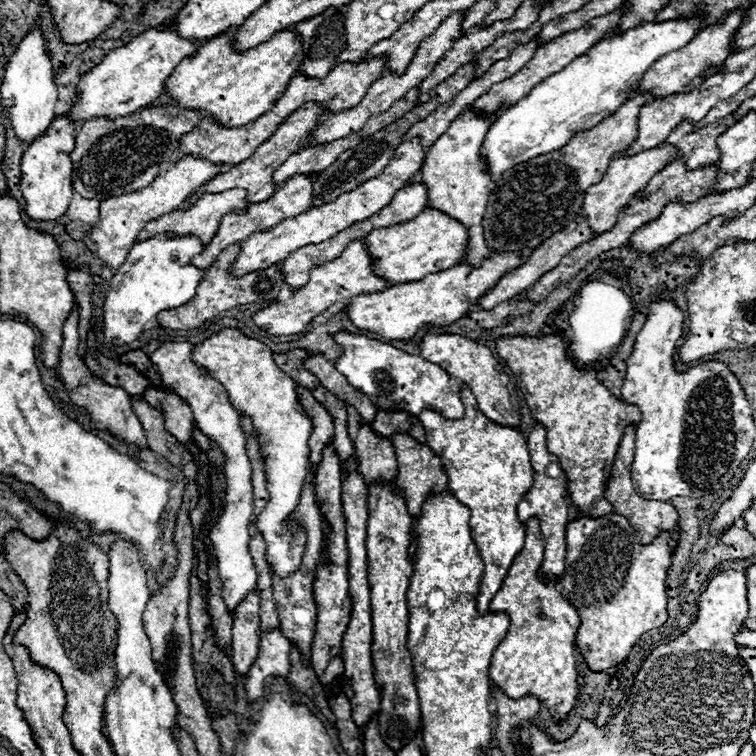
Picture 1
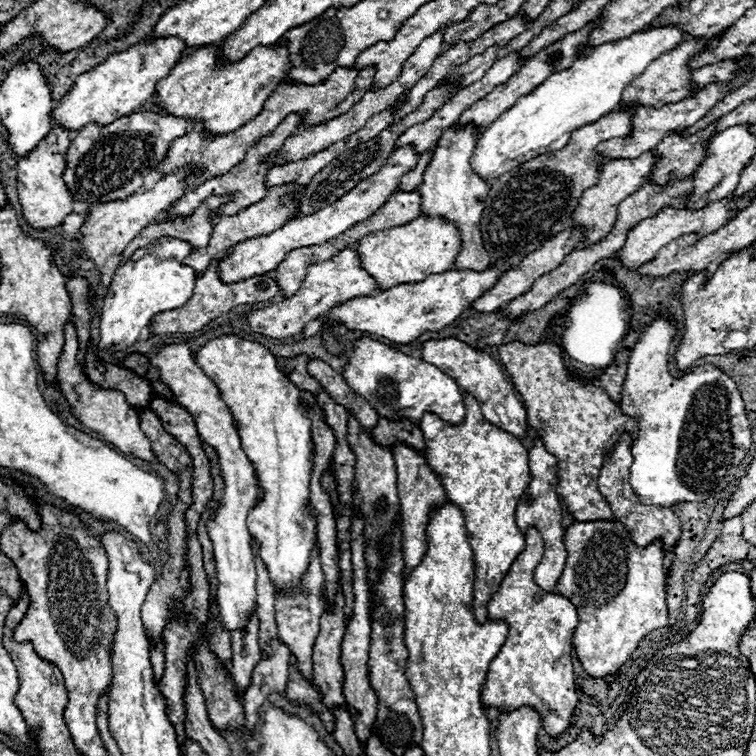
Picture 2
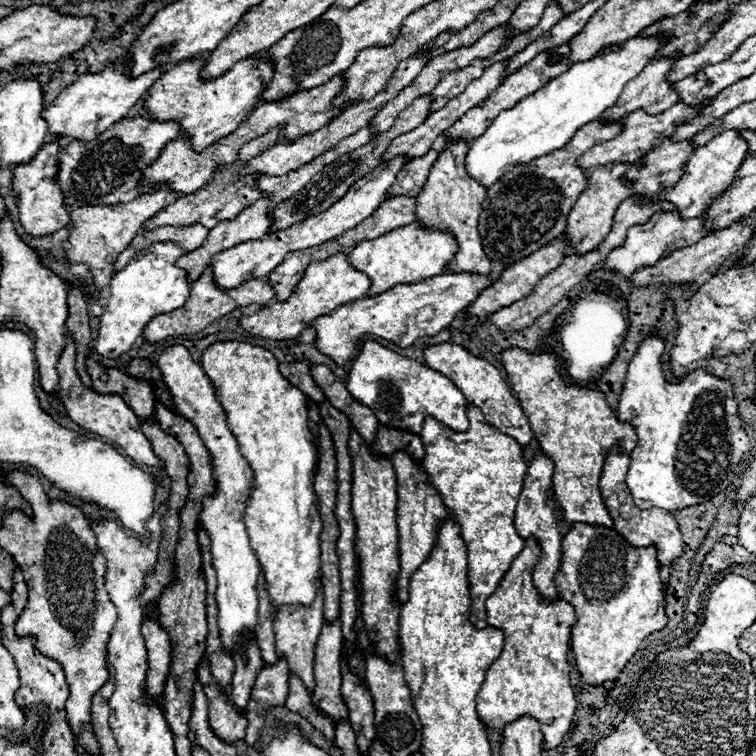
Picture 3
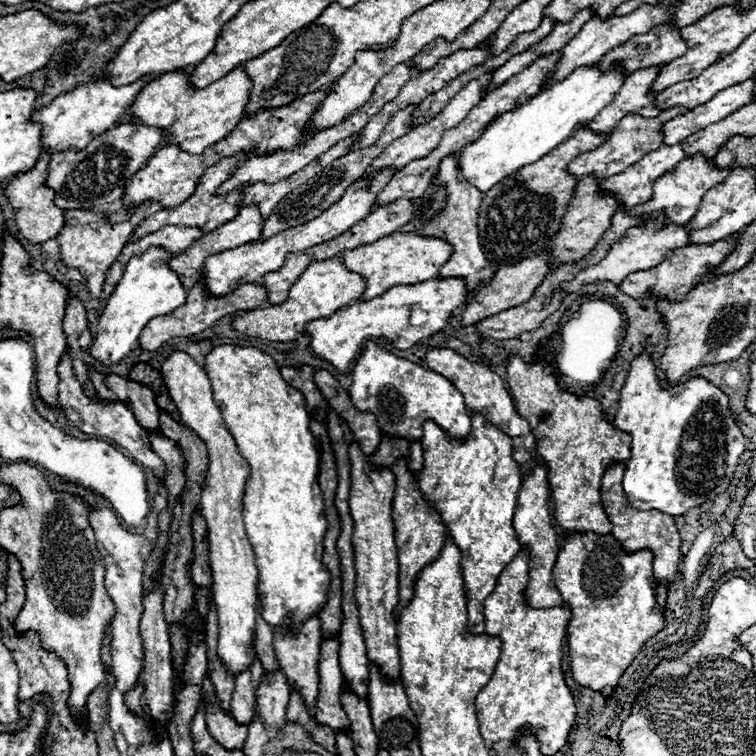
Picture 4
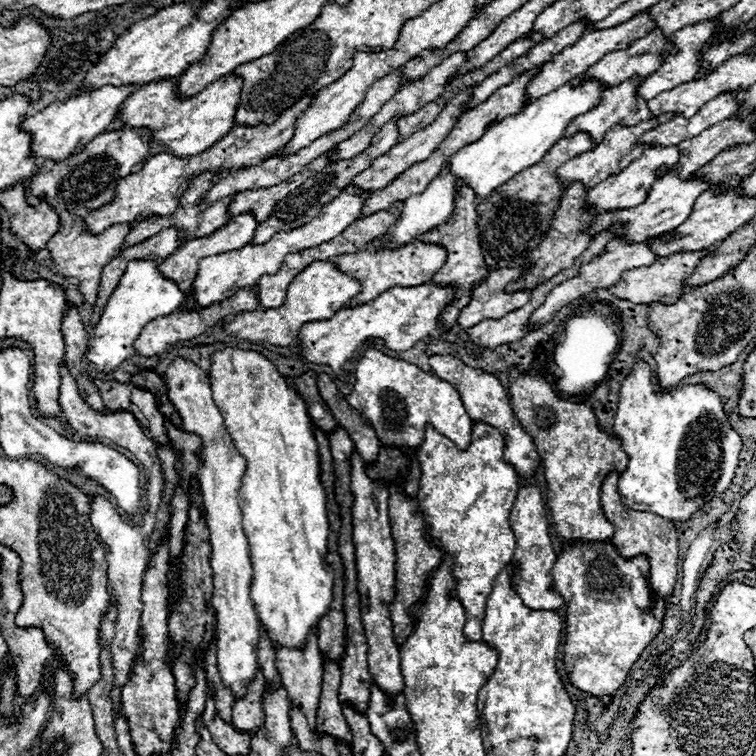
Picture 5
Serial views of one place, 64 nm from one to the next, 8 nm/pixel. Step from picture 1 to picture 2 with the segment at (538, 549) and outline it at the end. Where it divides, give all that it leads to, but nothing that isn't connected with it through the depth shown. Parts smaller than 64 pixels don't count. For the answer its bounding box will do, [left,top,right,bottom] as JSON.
[482,528,578,738]

